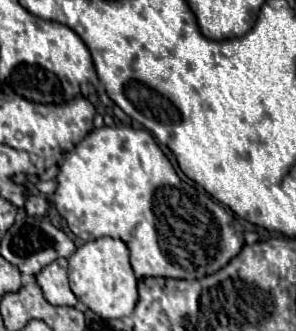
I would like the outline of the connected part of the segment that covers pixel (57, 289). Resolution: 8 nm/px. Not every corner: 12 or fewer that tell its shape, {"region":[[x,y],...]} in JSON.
{"region":[[64,257],[42,267],[36,283],[52,305],[78,301],[68,287]]}

